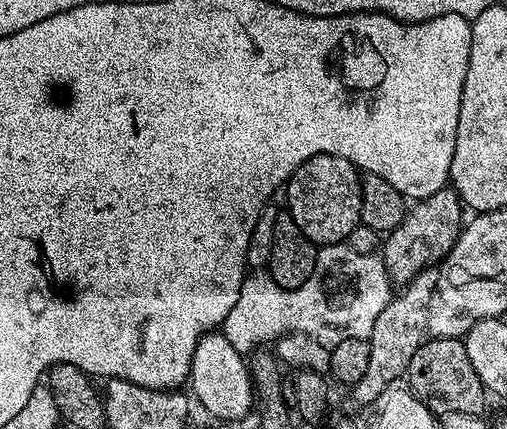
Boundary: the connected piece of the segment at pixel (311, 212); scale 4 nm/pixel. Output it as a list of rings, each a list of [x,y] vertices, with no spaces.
[[[319,154],[303,162],[288,179],[287,213],[292,215],[294,224],[298,224],[298,228],[302,228],[304,235],[311,242],[315,242],[317,247],[343,243],[350,236],[350,232],[354,232],[354,228],[361,225],[361,177],[361,171],[350,160],[342,156]]]

